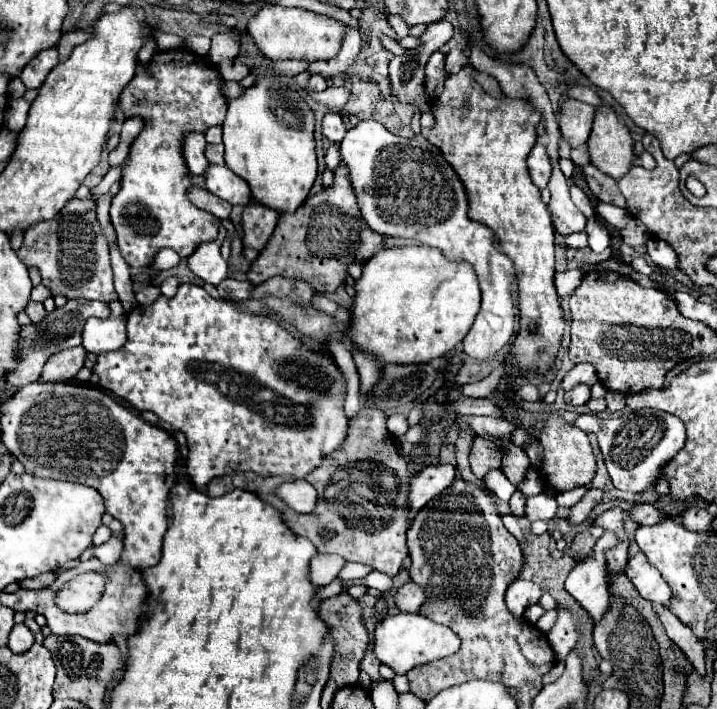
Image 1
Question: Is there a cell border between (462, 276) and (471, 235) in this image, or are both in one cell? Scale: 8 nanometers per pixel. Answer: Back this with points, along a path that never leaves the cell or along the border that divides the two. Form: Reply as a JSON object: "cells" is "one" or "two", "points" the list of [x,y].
{"cells":"two","points":[[446,259],[452,263],[467,263],[470,267],[472,267],[472,271],[475,271],[476,281],[478,281],[479,287]]}

